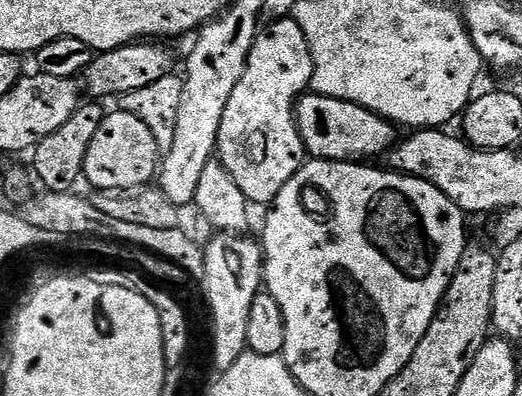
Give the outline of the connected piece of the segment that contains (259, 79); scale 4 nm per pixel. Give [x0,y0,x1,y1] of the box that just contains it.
[215,17,312,204]

